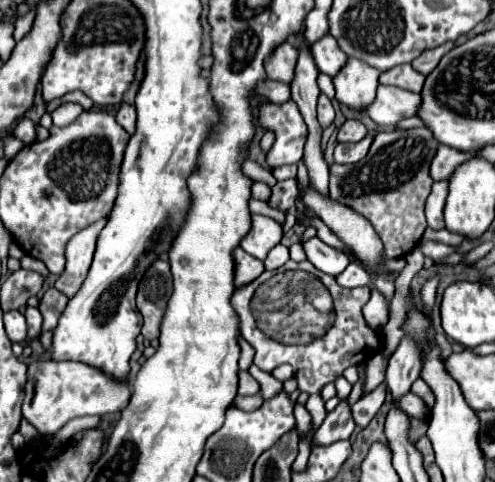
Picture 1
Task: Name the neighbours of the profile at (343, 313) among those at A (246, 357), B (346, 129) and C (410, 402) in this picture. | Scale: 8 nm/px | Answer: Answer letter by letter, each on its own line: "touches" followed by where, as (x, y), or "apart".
A: touches (249, 345)
B: apart
C: apart

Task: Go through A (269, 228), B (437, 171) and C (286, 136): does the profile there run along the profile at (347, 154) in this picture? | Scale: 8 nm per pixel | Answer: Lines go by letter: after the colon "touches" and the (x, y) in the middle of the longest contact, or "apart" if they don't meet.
A: apart
B: apart
C: apart

